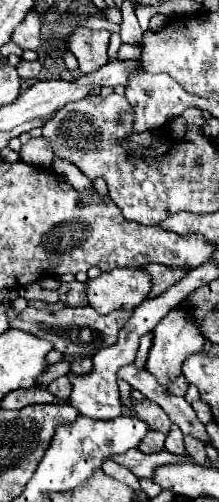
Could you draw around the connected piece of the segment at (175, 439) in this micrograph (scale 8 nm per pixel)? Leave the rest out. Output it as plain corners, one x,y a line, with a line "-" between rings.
177,425
171,427
169,435
167,435
167,441
165,441
165,449
167,451
173,451
175,455
183,455
185,453
185,447
183,447
183,433

